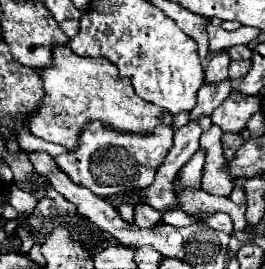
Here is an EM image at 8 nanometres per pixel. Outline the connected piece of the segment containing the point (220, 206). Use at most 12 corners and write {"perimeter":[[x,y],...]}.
{"perimeter":[[204,190],[176,194],[188,214],[226,212],[234,232],[246,230],[244,206]]}

